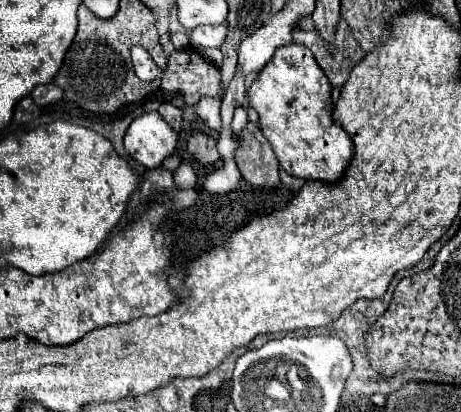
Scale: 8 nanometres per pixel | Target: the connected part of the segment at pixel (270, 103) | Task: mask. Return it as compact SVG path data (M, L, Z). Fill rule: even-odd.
M292 44L276 50L248 88L248 106L258 112L260 128L288 174L322 182L336 182L344 174L354 152L352 140L332 122L330 82L306 46Z

